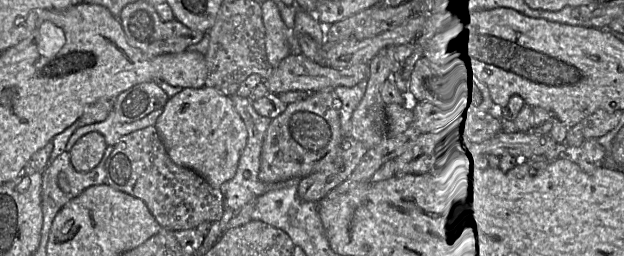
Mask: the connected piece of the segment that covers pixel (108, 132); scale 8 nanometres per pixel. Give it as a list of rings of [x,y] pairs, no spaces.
[[[112,109],[104,121],[88,124],[88,126],[79,128],[69,139],[68,146],[65,150],[69,152],[70,155],[71,148],[79,140],[79,138],[93,131],[101,133],[104,136],[107,145],[114,147],[119,142],[121,137],[131,132],[144,129],[148,126],[155,126],[156,121],[161,113],[162,109],[158,109],[135,122],[122,123],[117,119],[117,115]]]

